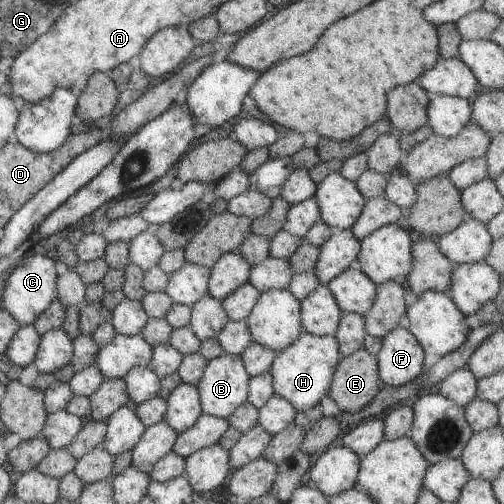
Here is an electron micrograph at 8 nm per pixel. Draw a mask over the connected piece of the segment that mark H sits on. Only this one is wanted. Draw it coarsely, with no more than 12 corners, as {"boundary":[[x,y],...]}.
{"boundary":[[301,332],[269,367],[295,411],[327,396],[340,358],[333,335]]}

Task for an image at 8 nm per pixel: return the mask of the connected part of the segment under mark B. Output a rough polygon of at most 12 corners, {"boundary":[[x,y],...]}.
{"boundary":[[239,355],[208,360],[196,384],[201,412],[226,420],[246,401]]}

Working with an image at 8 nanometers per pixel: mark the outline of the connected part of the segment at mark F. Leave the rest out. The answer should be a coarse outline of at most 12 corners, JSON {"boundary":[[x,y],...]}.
{"boundary":[[405,328],[381,339],[377,376],[400,387],[422,372],[423,351]]}

